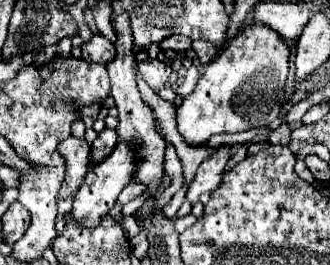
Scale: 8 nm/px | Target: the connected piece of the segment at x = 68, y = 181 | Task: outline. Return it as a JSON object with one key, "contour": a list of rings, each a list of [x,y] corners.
{"contour":[[[68,137],[58,145],[58,151],[66,157],[66,177],[56,197],[60,201],[72,197],[80,189],[90,167],[90,145],[84,139]]]}

